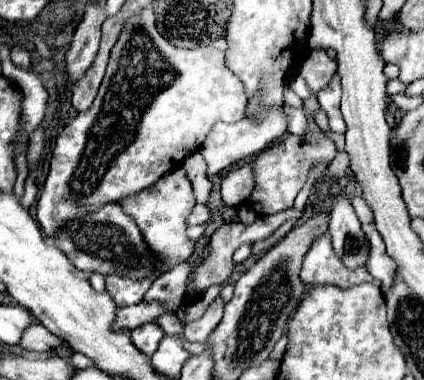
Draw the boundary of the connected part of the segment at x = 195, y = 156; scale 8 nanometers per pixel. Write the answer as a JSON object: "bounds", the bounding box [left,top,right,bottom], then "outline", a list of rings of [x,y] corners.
{"bounds":[182,153,212,203],"outline":[[[192,153],[184,159],[182,169],[186,169],[186,177],[190,177],[190,183],[194,187],[194,195],[198,203],[206,203],[212,183],[206,177],[207,164],[200,153]]]}

